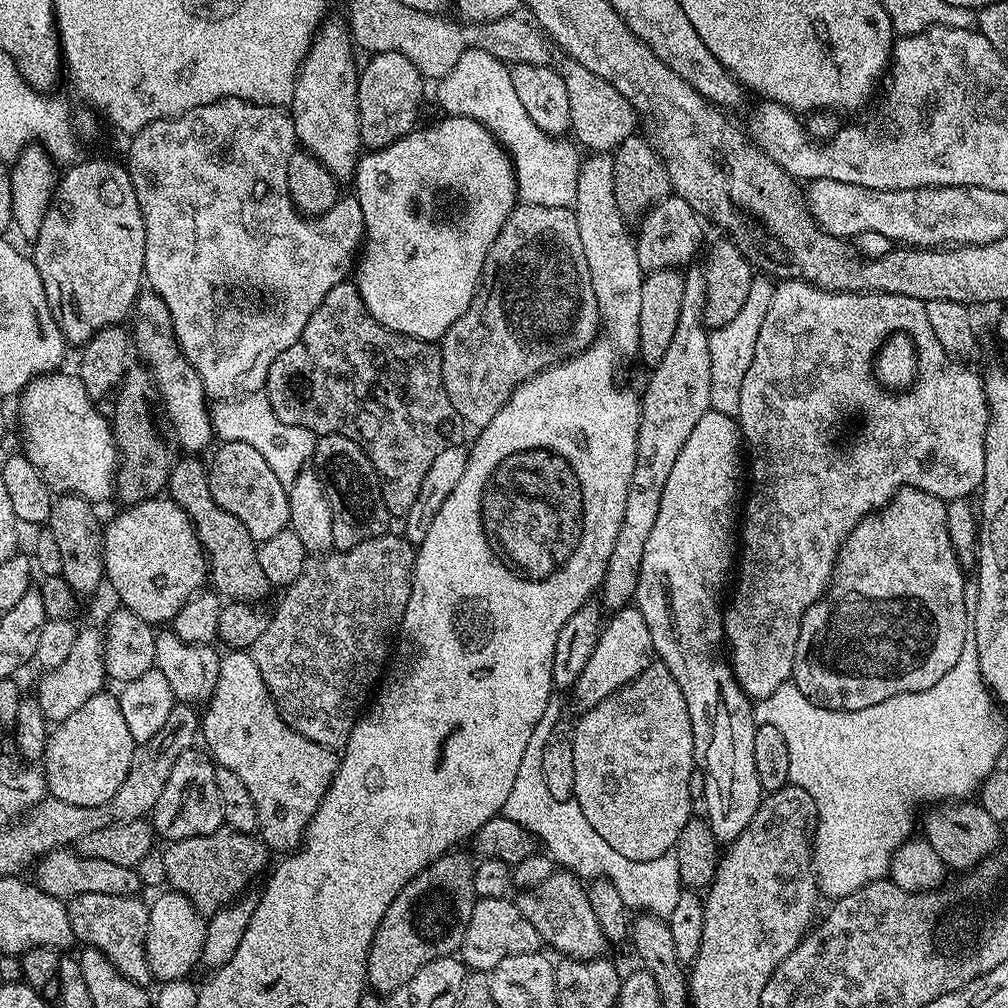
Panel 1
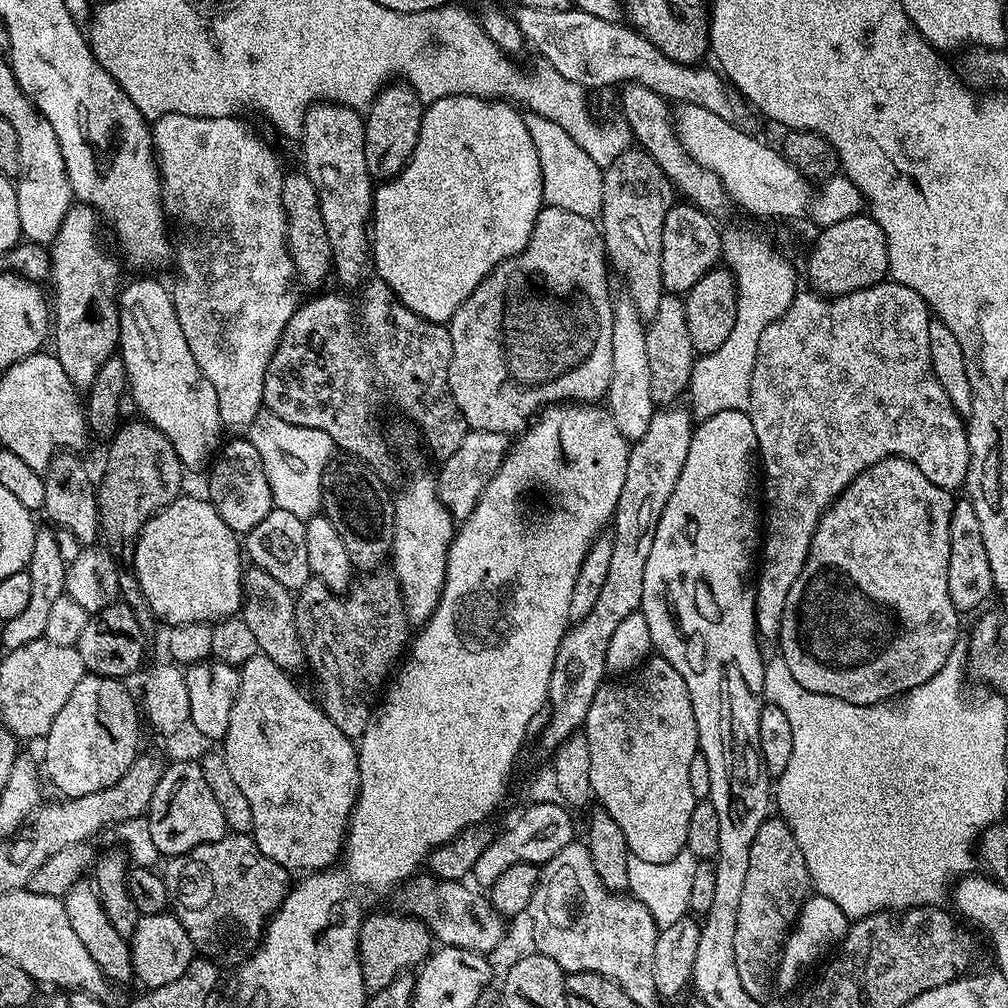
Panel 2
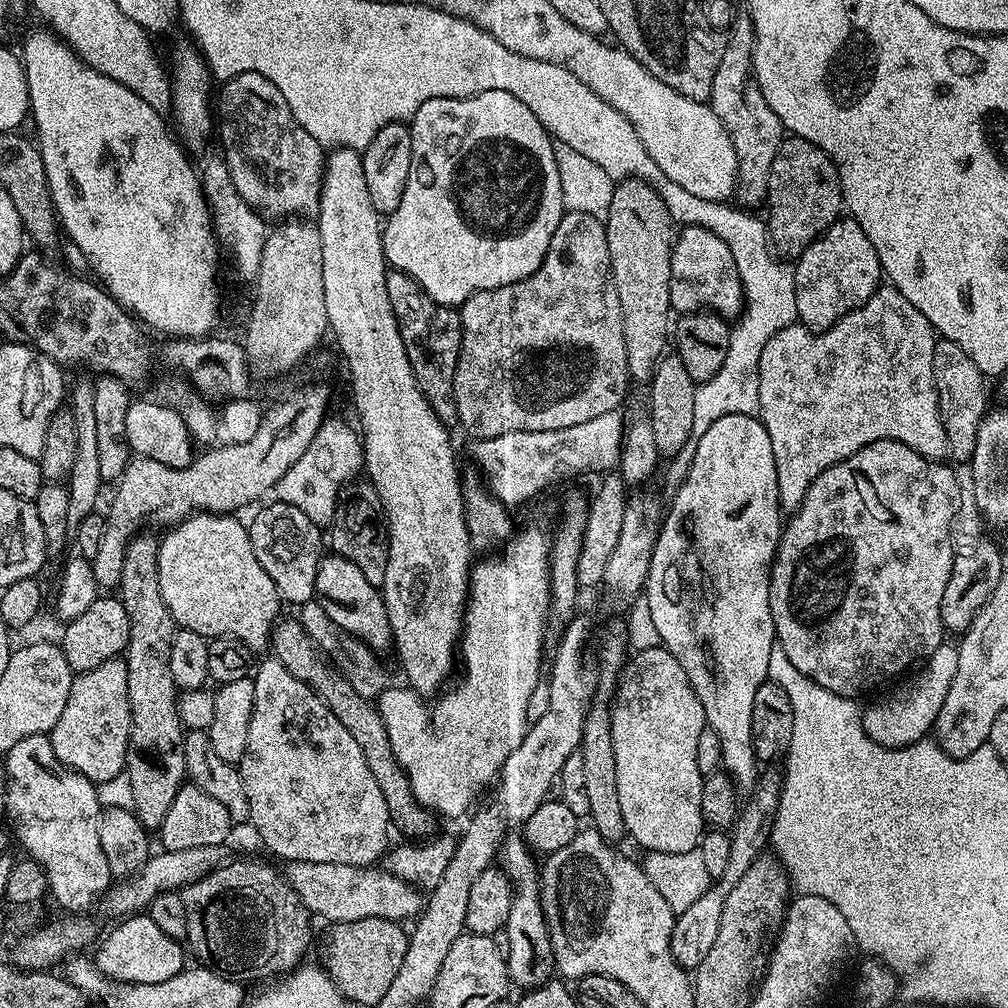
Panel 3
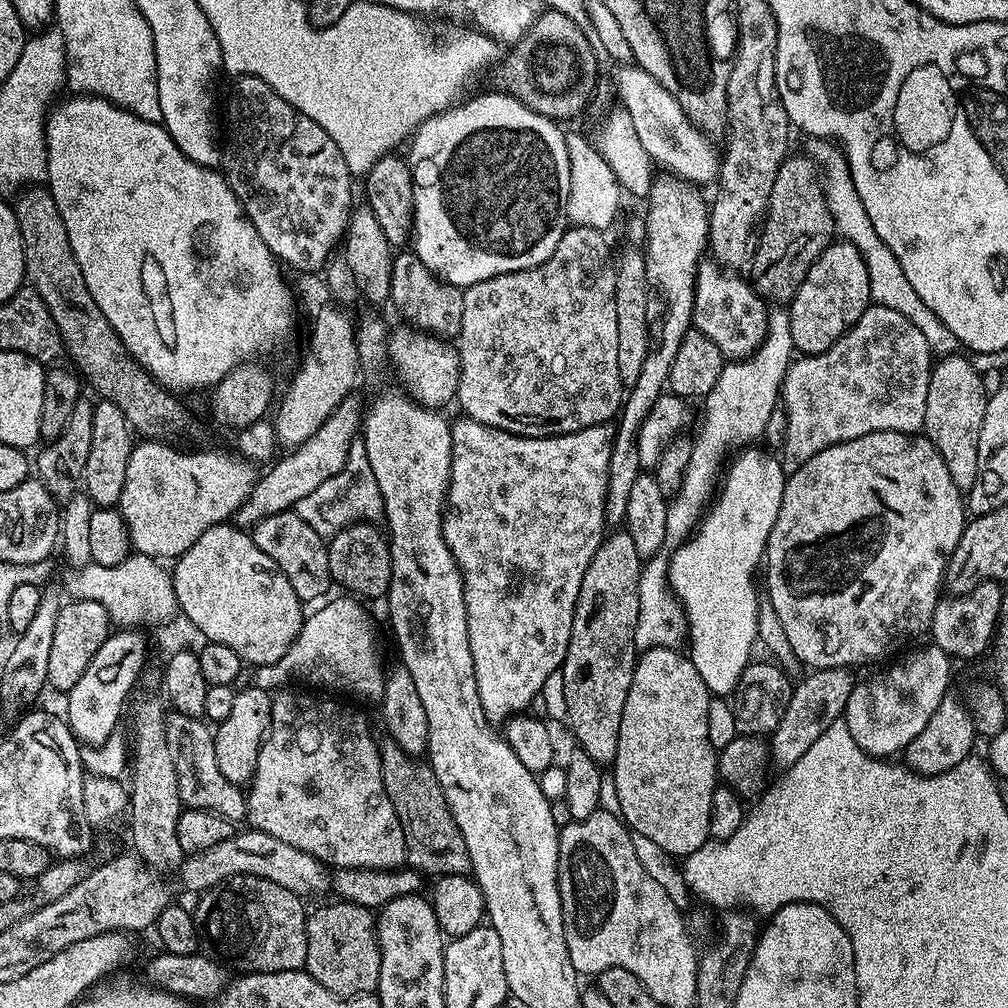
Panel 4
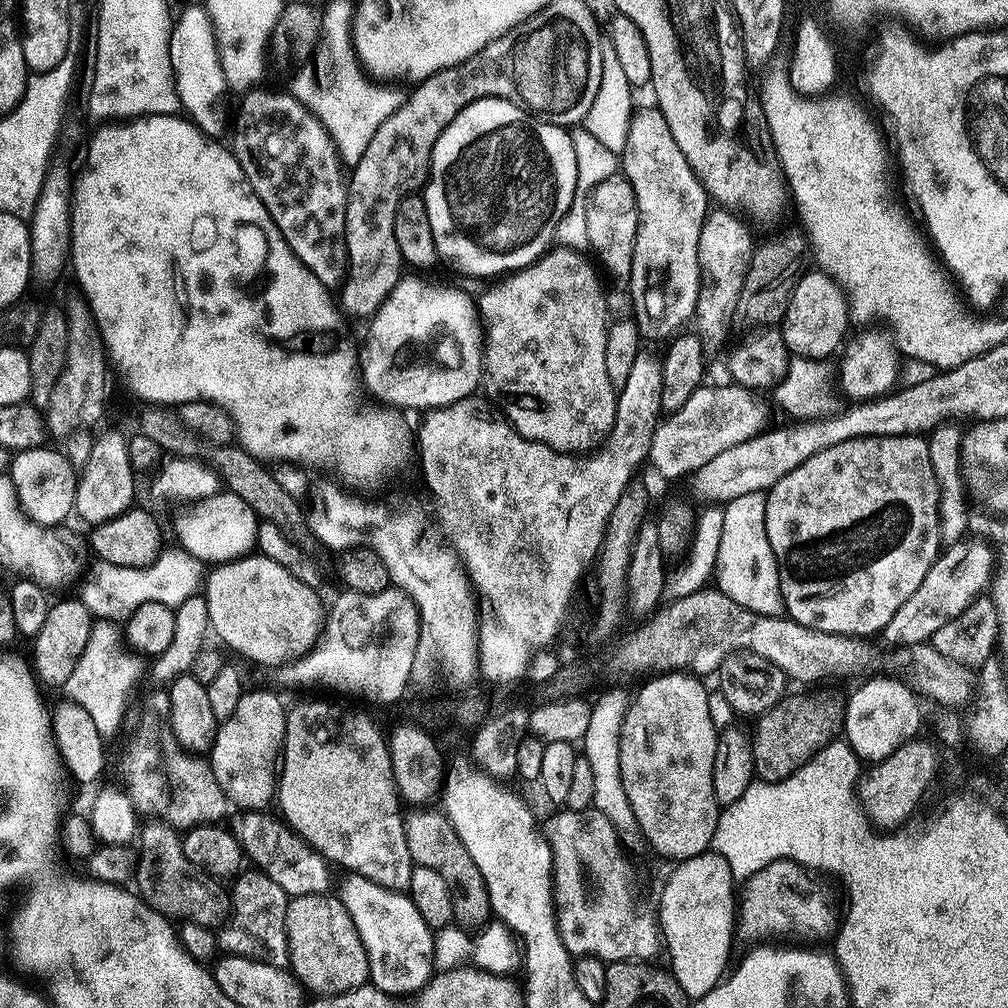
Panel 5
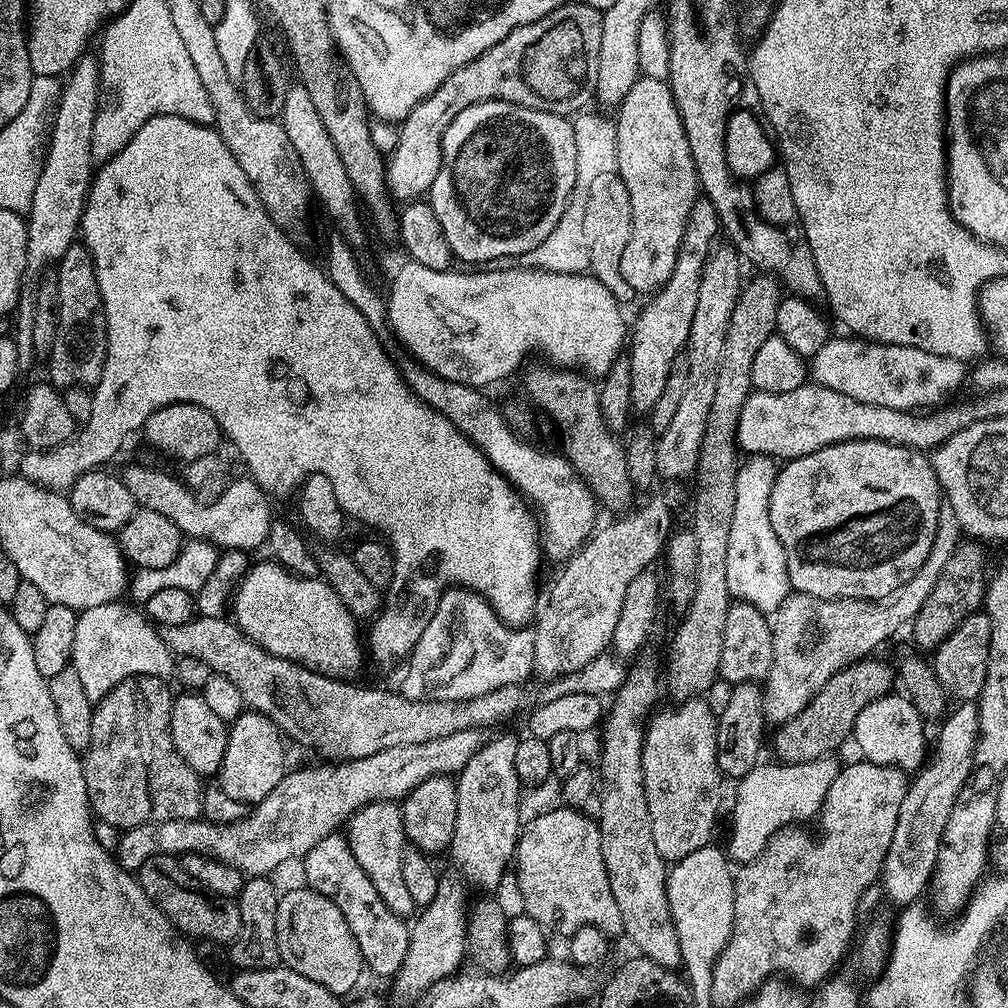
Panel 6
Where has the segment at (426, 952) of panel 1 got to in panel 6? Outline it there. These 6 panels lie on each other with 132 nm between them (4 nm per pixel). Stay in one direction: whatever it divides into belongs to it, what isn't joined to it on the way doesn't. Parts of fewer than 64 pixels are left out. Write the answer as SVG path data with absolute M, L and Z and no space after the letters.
M307 886L290 890L280 896L276 921L283 967L303 974L305 978L310 978L310 982L318 982L318 986L326 986L326 990L341 998L355 990L360 975L366 972L362 950L358 950L358 942L354 934L350 934L350 926L346 926L342 910L338 910L330 898Z

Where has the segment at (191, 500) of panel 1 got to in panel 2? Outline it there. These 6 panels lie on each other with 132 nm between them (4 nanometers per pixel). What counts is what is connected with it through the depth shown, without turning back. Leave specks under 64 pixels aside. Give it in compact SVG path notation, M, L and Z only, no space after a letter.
M252 566L244 574L244 603L242 615L246 626L254 633L260 652L285 670L304 668L304 647L298 638L296 625L296 598L293 589L282 586L282 582L270 578L266 570Z

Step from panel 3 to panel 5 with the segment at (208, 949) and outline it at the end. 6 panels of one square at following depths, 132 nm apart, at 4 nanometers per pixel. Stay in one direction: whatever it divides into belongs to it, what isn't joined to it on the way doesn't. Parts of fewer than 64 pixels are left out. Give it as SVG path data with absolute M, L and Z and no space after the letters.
M259 870L241 871L231 881L230 907L218 928L218 948L221 953L241 956L287 969L288 935L286 934L286 906L290 897L273 878Z

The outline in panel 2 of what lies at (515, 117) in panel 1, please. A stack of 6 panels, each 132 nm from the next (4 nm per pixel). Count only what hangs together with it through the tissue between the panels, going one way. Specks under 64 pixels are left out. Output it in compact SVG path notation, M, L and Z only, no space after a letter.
M528 112L524 121L530 138L534 140L538 162L542 168L542 194L545 205L570 210L570 214L599 217L602 210L604 173L596 165L594 158L590 158L590 154L586 154L586 150L582 150L582 146L578 146L578 142L574 142L574 138L566 134L566 130L562 130L562 126L550 122L550 118L542 118L538 114Z

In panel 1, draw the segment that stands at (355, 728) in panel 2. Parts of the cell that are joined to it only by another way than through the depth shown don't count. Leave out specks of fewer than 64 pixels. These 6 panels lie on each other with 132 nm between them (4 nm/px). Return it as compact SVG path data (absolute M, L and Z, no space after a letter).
M392 535L358 542L358 546L345 552L309 555L302 574L283 589L284 616L273 615L262 638L250 649L258 670L262 670L262 682L266 682L286 726L310 738L310 742L333 750L343 749L374 685L381 679L400 631L406 602L410 602L416 548L403 535Z

